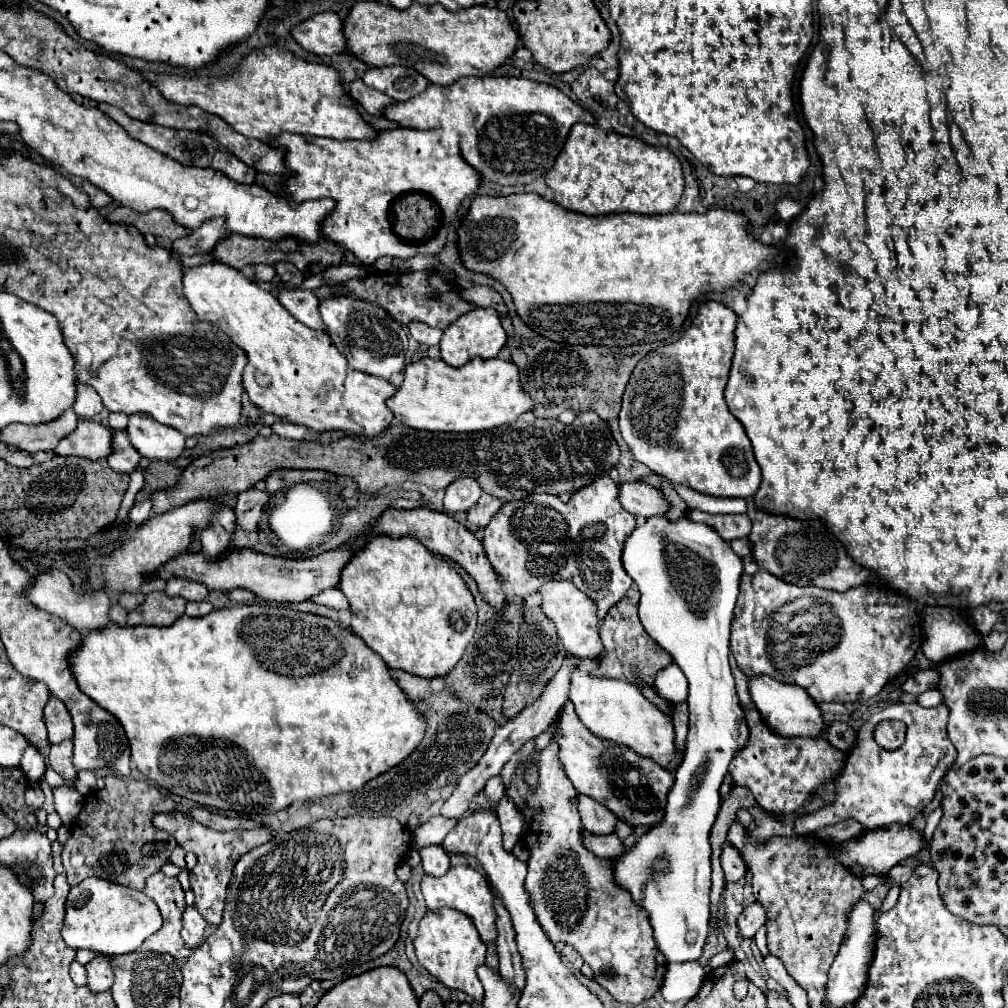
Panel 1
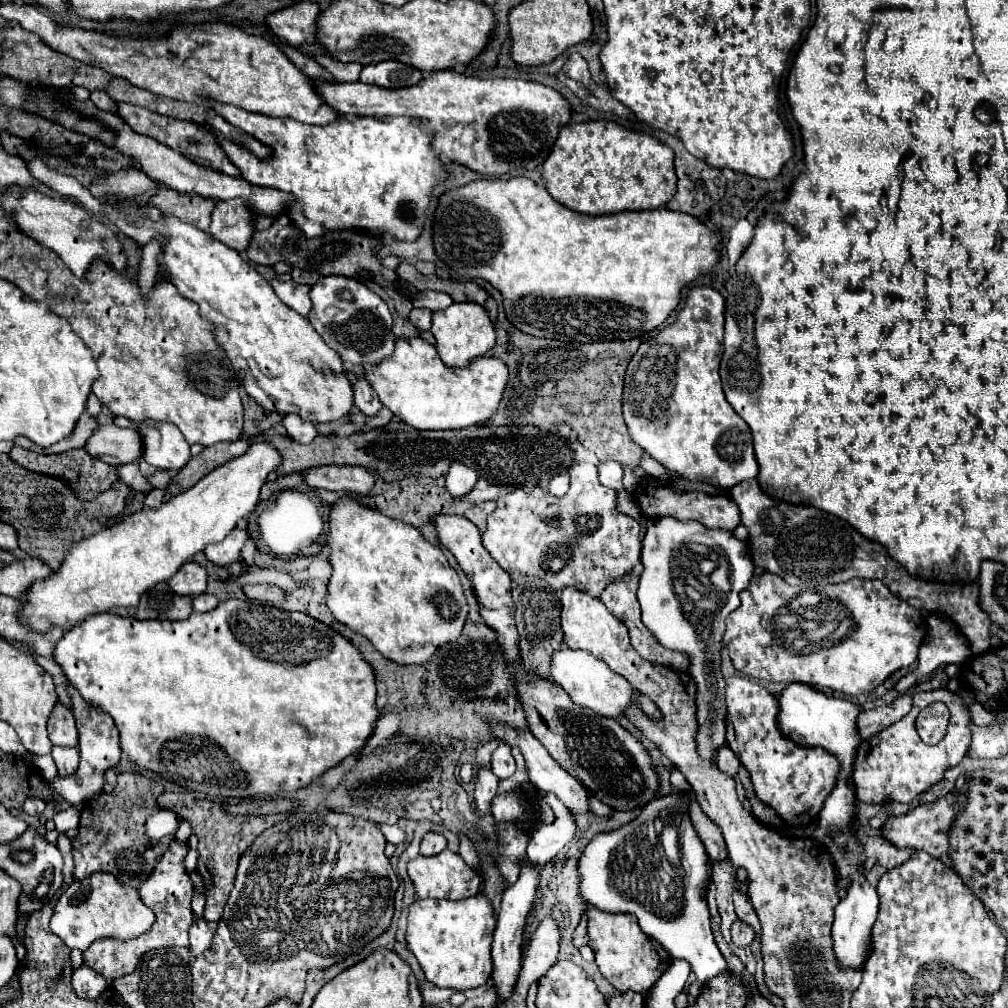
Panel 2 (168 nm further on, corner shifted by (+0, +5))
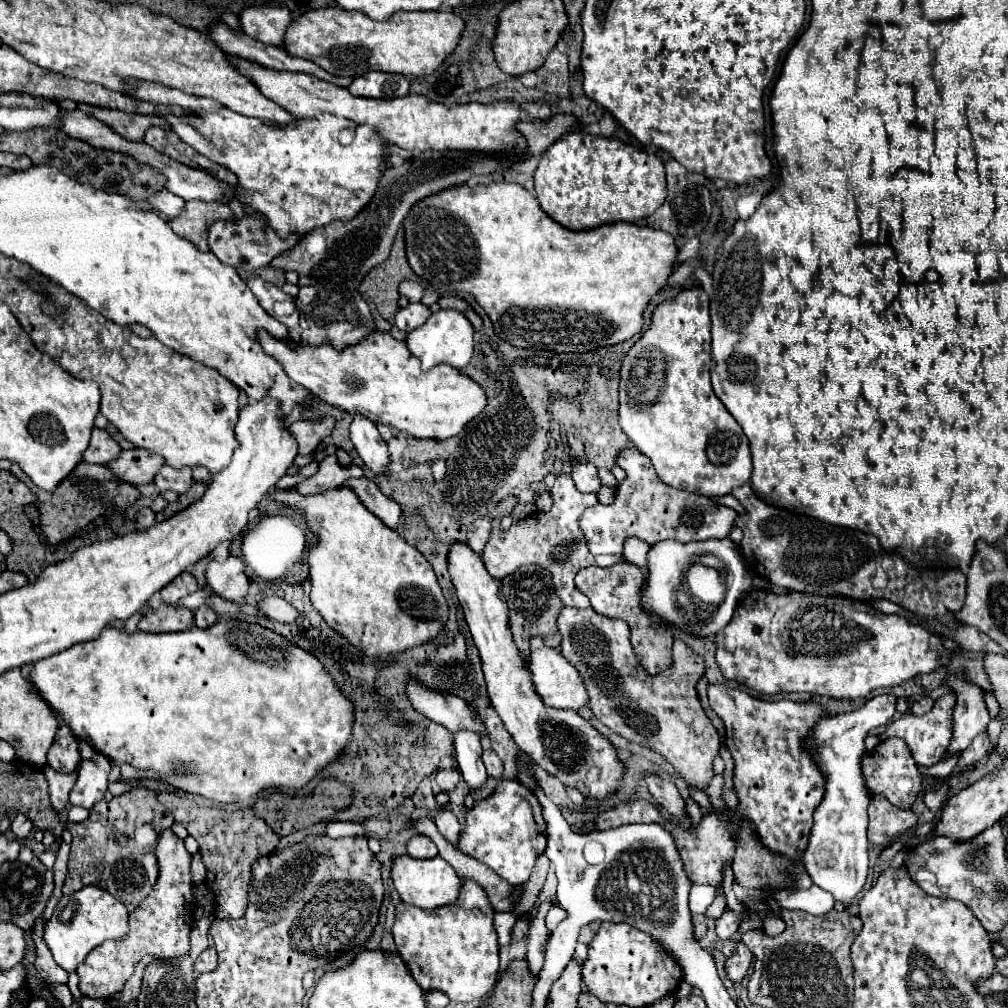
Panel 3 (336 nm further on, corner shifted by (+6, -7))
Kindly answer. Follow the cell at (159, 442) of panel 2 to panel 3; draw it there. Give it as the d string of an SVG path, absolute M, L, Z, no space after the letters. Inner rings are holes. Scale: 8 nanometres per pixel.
M164 464L156 478L154 478L154 484L160 488L160 490L174 490L178 494L186 492L192 484L192 472L184 466L184 470L172 470L172 466Z

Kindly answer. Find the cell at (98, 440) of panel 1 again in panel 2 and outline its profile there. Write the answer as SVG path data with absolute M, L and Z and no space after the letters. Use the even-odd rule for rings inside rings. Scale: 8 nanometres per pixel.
M116 424L102 426L102 430L98 430L98 434L86 444L88 454L94 454L94 458L100 458L110 466L138 462L142 450L142 434L136 428L118 428Z

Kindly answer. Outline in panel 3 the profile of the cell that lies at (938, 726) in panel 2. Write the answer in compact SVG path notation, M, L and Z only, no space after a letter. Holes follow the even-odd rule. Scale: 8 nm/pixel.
M950 690L948 694L944 694L942 698L938 698L934 702L934 708L924 714L924 716L914 716L914 714L902 714L900 718L890 722L890 734L902 738L910 750L912 750L912 758L916 760L916 764L920 766L934 766L936 762L942 760L942 754L948 748L948 742L952 738L952 708L956 702L956 692Z

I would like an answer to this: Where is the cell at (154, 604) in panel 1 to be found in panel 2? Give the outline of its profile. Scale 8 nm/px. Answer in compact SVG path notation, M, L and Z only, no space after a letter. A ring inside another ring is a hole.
M166 582L142 594L136 618L138 620L186 620L192 614L192 598L174 594Z

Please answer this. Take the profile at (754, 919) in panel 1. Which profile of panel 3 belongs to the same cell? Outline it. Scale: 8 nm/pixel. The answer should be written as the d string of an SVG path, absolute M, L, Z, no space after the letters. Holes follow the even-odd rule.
M740 942L738 948L734 950L734 954L726 960L726 974L732 982L742 982L742 978L746 976L748 968L752 962L752 952Z

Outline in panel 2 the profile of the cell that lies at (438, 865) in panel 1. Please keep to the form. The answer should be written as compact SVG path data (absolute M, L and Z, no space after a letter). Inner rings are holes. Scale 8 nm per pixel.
M428 832L424 834L420 842L420 854L422 856L434 856L440 854L446 848L446 838L440 832Z

